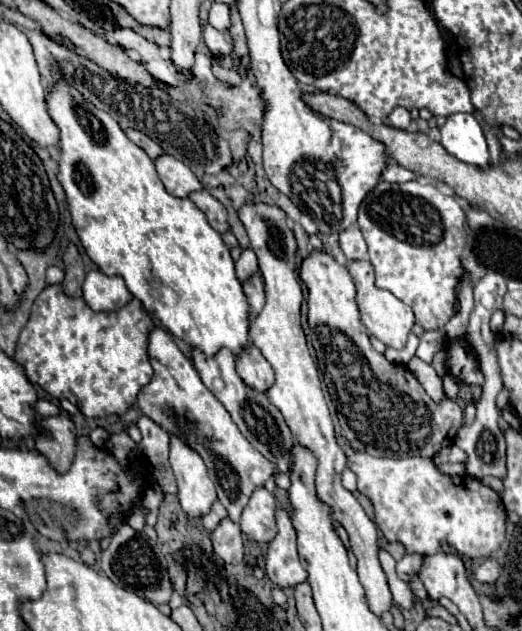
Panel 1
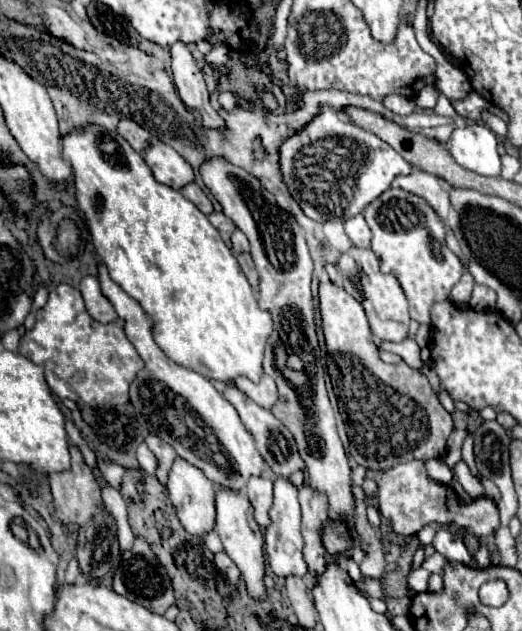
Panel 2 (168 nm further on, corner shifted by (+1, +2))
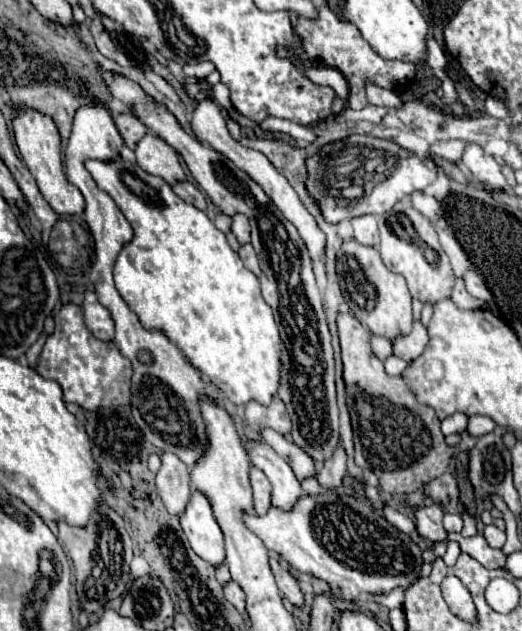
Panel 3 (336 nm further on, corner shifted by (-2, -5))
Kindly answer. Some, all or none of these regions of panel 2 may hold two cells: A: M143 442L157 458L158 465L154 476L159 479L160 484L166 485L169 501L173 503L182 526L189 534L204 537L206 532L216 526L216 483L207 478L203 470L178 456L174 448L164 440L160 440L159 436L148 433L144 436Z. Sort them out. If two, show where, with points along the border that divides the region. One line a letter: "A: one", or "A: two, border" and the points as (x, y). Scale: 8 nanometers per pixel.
A: two, border (177, 454), (169, 470), (166, 484)

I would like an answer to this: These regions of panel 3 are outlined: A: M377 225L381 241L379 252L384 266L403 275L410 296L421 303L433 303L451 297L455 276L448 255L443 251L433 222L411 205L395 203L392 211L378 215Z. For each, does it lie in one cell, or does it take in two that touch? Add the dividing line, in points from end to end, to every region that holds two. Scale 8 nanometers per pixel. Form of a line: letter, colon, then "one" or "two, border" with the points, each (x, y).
A: one

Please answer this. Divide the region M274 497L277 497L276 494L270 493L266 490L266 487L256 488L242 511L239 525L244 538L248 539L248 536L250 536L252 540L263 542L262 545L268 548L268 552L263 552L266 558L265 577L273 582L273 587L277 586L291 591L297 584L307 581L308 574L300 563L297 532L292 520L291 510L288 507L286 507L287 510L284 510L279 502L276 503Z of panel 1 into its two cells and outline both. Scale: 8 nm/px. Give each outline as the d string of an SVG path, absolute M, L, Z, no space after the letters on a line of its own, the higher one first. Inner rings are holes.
M266 487L254 490L239 521L244 538L248 539L248 536L250 536L252 540L263 542L262 545L266 545L276 536L275 514L279 502L276 503L274 497L277 497L276 494L270 493L266 490Z
M279 505L276 509L276 536L265 545L265 577L273 582L273 587L293 590L294 586L307 581L308 574L300 563L297 548L297 532L293 523L291 510Z

